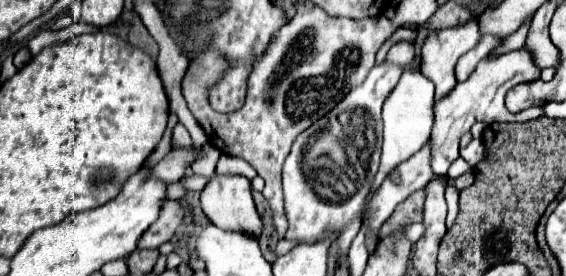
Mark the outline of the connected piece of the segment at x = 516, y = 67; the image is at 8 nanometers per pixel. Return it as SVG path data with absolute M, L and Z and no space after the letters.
M520 48L514 52L506 52L500 56L488 56L480 60L470 78L462 84L456 84L454 90L436 102L434 106L434 128L432 128L432 168L436 176L446 176L450 164L458 158L458 142L464 132L472 128L472 124L486 120L492 122L527 122L544 115L541 107L531 107L520 113L506 112L504 98L506 92L522 82L540 80L540 68L534 64L530 50Z

